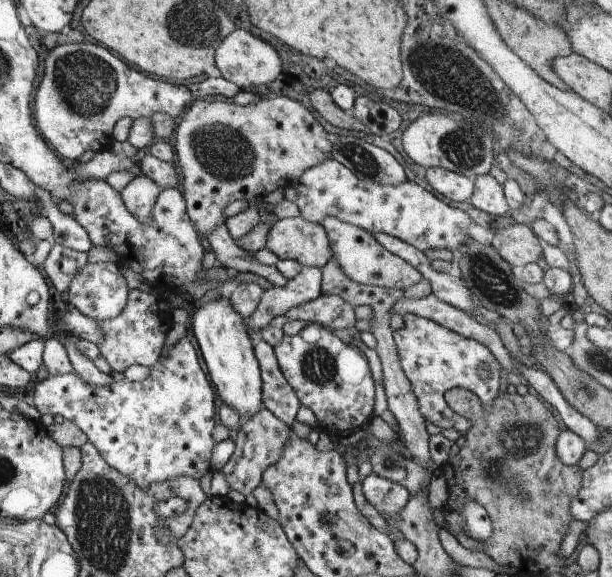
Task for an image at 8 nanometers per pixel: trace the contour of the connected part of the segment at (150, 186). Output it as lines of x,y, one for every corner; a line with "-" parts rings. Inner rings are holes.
141,173
135,176
133,181
120,191
120,194
129,213
139,223
145,223
151,221
152,211
161,190
155,181
151,181
149,177

